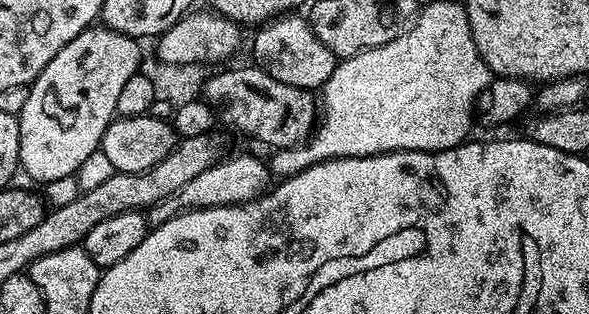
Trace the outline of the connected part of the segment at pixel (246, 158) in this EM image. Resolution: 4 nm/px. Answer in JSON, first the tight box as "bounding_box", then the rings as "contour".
{"bounding_box":[149,153,273,226],"contour":[[[239,153],[236,157],[224,156],[222,159],[210,165],[201,175],[195,179],[189,179],[181,191],[177,191],[169,199],[151,206],[149,221],[152,226],[160,225],[162,221],[168,221],[176,217],[178,213],[185,213],[192,209],[212,209],[222,205],[244,205],[246,201],[253,201],[256,197],[262,197],[267,192],[273,181],[273,174],[268,162],[251,153]]]}

